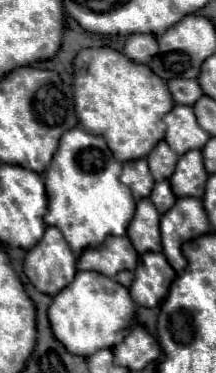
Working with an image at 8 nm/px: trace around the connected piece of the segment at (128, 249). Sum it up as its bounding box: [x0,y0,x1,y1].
[77,237,139,277]

